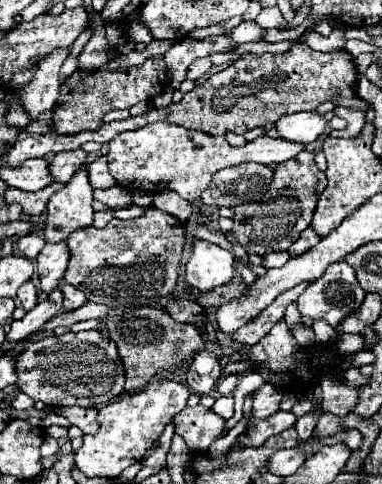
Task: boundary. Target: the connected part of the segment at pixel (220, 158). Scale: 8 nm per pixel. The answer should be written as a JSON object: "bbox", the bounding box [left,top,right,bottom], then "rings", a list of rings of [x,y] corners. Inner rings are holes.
{"bbox":[108,122,306,202],"rings":[[[152,122],[144,128],[122,132],[120,136],[112,138],[108,142],[108,168],[114,176],[116,184],[134,192],[144,188],[144,192],[162,192],[162,190],[174,190],[184,200],[196,202],[200,198],[200,192],[208,188],[212,174],[220,168],[232,168],[244,162],[258,162],[266,166],[282,164],[292,158],[296,158],[302,150],[306,150],[304,144],[296,144],[284,138],[270,138],[262,136],[252,142],[248,142],[242,148],[234,148],[226,142],[224,136],[208,136],[204,132],[190,132],[182,126],[174,126],[170,122]],[[158,140],[158,146],[152,142]]]}

